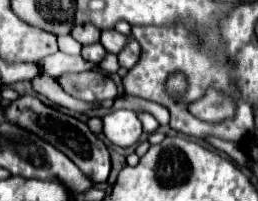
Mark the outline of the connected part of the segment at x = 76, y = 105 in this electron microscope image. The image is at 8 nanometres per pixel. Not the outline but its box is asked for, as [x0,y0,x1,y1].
[33,75,114,113]

